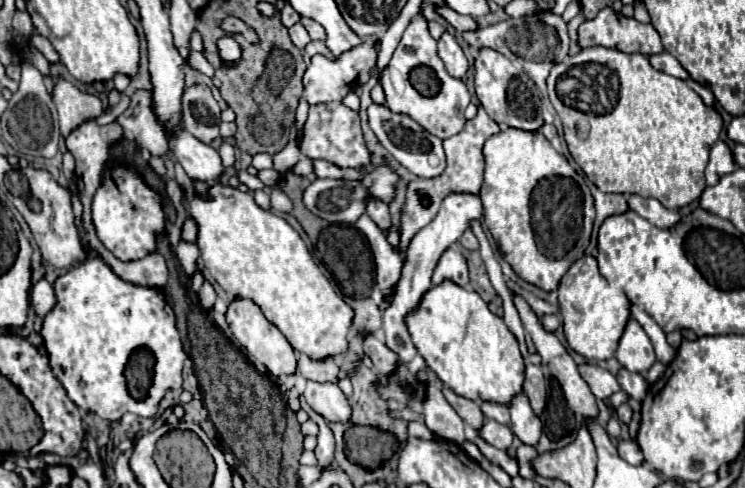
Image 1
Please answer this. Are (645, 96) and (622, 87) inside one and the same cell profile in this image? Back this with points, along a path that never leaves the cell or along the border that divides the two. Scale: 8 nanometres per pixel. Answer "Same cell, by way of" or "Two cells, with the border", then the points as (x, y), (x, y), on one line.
Same cell, by way of (632, 99)

